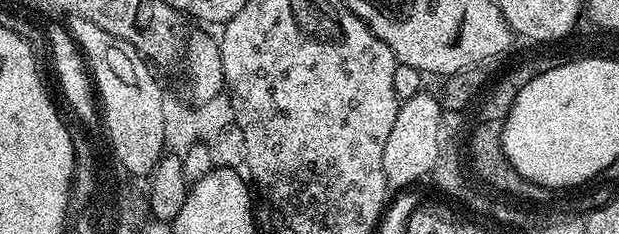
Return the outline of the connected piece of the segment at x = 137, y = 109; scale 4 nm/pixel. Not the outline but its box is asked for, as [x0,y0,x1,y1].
[67,17,167,179]

